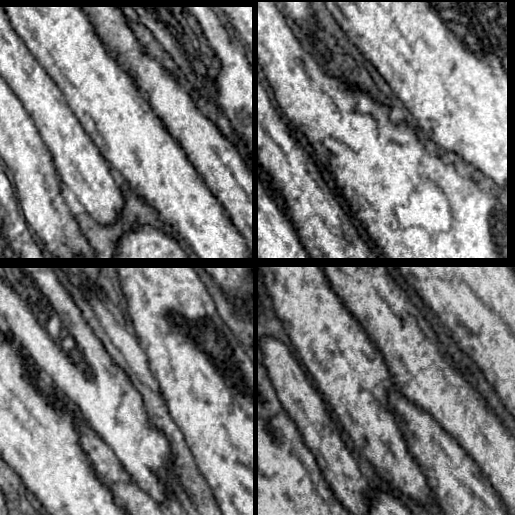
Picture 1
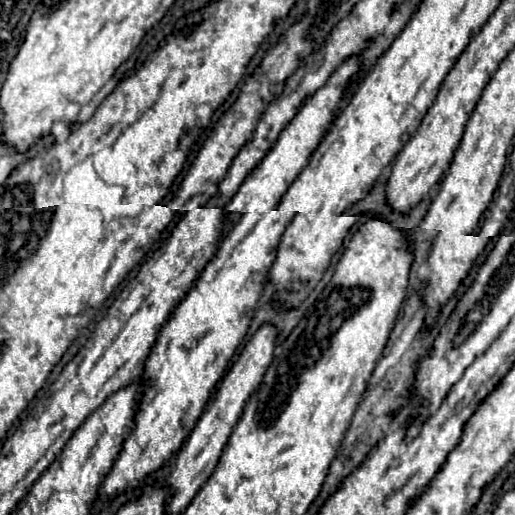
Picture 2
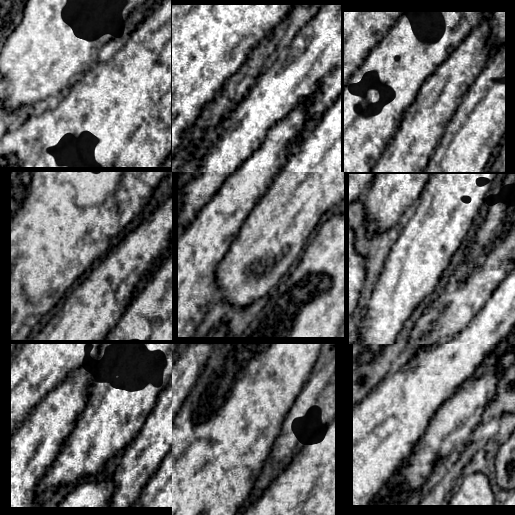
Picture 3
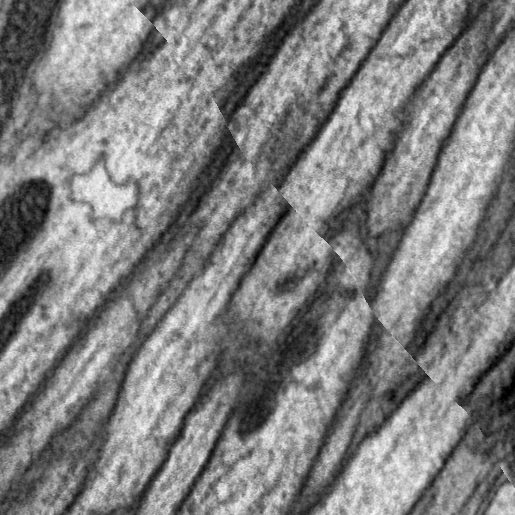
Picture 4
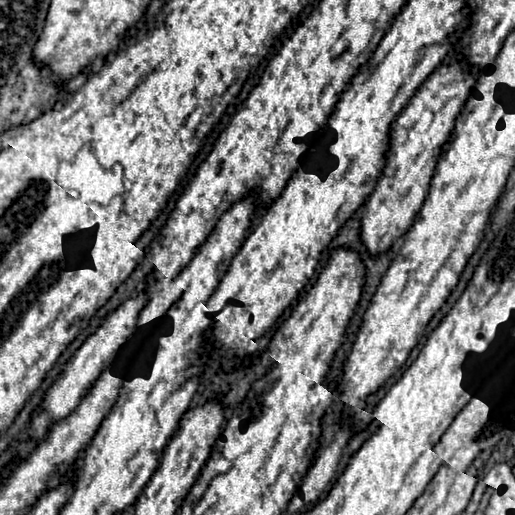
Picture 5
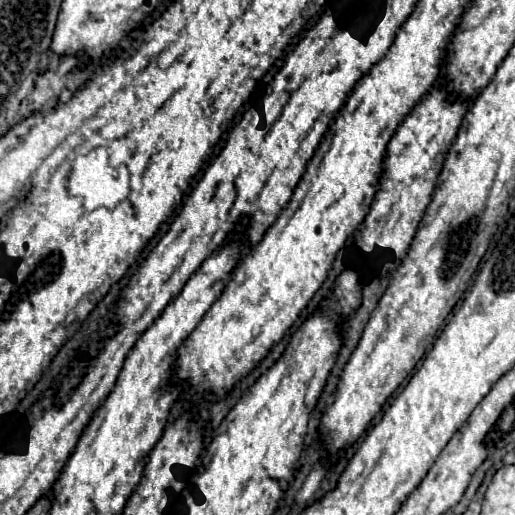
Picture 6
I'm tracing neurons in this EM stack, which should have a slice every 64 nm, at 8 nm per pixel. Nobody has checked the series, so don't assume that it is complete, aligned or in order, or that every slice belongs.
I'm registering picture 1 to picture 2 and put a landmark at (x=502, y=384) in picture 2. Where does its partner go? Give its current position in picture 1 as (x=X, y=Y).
(x=40, y=415)

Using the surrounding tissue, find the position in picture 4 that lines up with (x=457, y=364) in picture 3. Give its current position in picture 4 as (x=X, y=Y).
(x=470, y=356)

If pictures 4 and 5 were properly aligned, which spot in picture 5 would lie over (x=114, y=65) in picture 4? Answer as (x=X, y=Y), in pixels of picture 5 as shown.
(x=101, y=52)

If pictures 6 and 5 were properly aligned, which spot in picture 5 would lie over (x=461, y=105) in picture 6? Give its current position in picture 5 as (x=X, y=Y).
(x=455, y=101)

